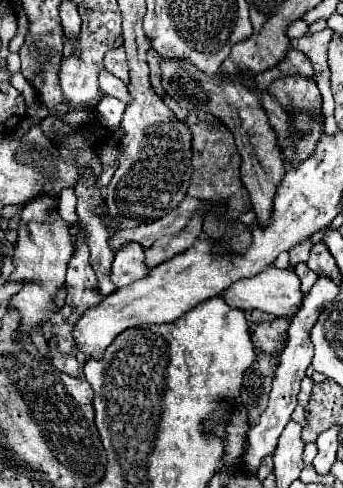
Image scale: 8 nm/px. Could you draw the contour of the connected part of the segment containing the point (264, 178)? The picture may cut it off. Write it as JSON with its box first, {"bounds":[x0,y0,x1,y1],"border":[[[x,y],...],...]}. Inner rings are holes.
{"bounds":[160,58,286,228],"border":[[[160,58],[160,72],[164,92],[174,98],[180,108],[210,112],[234,134],[236,148],[242,156],[242,182],[248,188],[258,224],[264,228],[272,216],[276,186],[284,178],[286,166],[282,160],[282,152],[278,150],[276,134],[268,124],[266,112],[260,104],[260,98],[252,94],[242,82],[228,82],[228,76],[224,74],[202,74],[202,70],[196,70],[196,66],[192,66],[190,62],[180,62],[178,58]]]}

